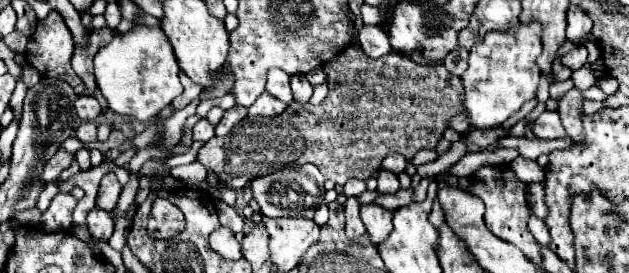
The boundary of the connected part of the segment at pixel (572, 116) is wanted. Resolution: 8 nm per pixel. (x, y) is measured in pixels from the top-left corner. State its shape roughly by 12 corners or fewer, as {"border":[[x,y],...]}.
{"border":[[570,89],[558,113],[572,141],[582,139],[582,91]]}

